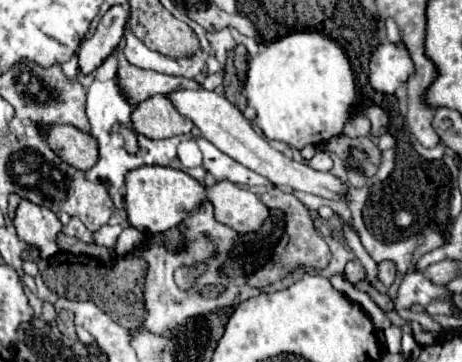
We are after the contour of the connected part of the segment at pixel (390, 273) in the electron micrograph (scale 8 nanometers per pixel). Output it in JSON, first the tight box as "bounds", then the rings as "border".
{"bounds":[378,262,396,288],"border":[[[390,262],[378,264],[378,278],[380,278],[380,282],[382,282],[386,288],[390,288],[392,282],[394,282],[394,278],[396,278],[396,268],[394,268],[394,264],[390,264]]]}

